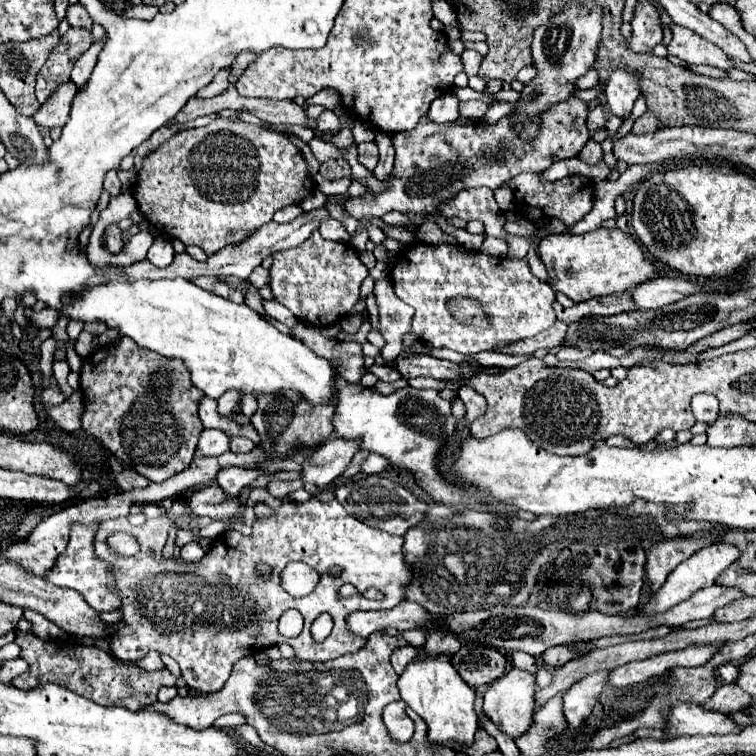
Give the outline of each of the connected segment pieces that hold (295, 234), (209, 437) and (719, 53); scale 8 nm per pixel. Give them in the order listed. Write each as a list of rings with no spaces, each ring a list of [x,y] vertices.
[[[315,208],[311,212],[303,212],[299,218],[295,218],[289,224],[279,224],[279,222],[267,222],[263,224],[251,238],[247,238],[247,242],[241,242],[237,246],[225,246],[223,250],[219,250],[217,254],[209,256],[205,262],[197,262],[193,260],[189,254],[175,254],[173,262],[165,268],[157,268],[153,266],[147,258],[133,262],[129,266],[123,268],[123,274],[127,274],[127,278],[131,278],[131,282],[139,280],[139,278],[147,278],[147,280],[159,280],[159,278],[187,278],[187,280],[195,280],[199,276],[237,276],[241,280],[247,280],[249,274],[261,264],[263,258],[271,256],[273,252],[279,252],[283,248],[293,248],[299,246],[303,240],[307,240],[313,230],[317,230],[321,226],[323,220],[327,220],[329,210],[327,208]]]
[[[203,430],[197,450],[203,456],[219,456],[229,450],[229,436],[223,430]]]
[[[673,24],[671,34],[673,34],[673,38],[667,46],[669,54],[685,60],[687,64],[711,64],[711,66],[717,66],[723,70],[733,66],[729,56],[721,48],[707,42],[705,38],[701,38],[693,30]]]

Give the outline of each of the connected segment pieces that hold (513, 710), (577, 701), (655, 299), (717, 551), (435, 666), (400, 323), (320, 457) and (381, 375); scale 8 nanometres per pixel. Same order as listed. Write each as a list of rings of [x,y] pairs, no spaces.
[[[511,668],[505,672],[503,678],[495,680],[487,692],[485,692],[485,704],[483,704],[483,712],[487,714],[487,718],[507,736],[511,736],[513,740],[519,738],[519,734],[527,732],[531,728],[531,718],[535,712],[535,676],[531,676],[529,672]]]
[[[607,670],[595,672],[591,676],[585,676],[583,680],[575,682],[563,696],[565,702],[565,716],[569,722],[569,730],[575,734],[579,730],[579,724],[591,714],[597,696],[601,694],[605,682],[609,678]]]
[[[659,276],[659,278],[643,282],[631,290],[637,308],[641,308],[641,310],[663,308],[667,304],[673,304],[673,302],[687,298],[691,294],[697,294],[697,292],[705,292],[705,288],[683,276],[677,276],[677,278]]]
[[[713,544],[713,546],[707,546],[707,548],[699,550],[699,552],[693,554],[691,558],[683,560],[683,562],[681,562],[681,564],[669,574],[669,578],[665,580],[665,584],[661,586],[661,590],[655,592],[653,598],[645,604],[643,612],[645,612],[645,614],[665,612],[665,610],[673,608],[675,604],[687,600],[691,594],[695,594],[695,590],[699,590],[699,588],[707,588],[707,586],[715,584],[715,578],[717,578],[717,576],[719,576],[719,574],[721,574],[721,572],[723,572],[733,560],[737,560],[737,558],[739,558],[739,550],[737,550],[735,546],[729,546],[729,544],[725,544],[725,546]]]
[[[419,648],[419,656],[411,660],[403,674],[399,676],[399,690],[403,702],[413,708],[429,726],[429,738],[433,742],[445,744],[451,748],[453,740],[459,740],[463,744],[473,742],[473,734],[479,726],[477,716],[473,712],[473,700],[475,690],[469,688],[463,678],[457,674],[457,670],[451,666],[449,654],[437,654],[429,656]]]
[[[379,278],[373,292],[379,306],[379,332],[385,338],[381,354],[385,362],[389,362],[403,352],[403,336],[411,332],[411,318],[415,310],[393,292],[389,278]]]
[[[333,438],[319,446],[305,462],[301,470],[301,482],[311,482],[315,486],[327,486],[339,474],[343,474],[345,464],[351,462],[353,454],[359,450],[359,442]]]
[[[371,364],[371,366],[367,368],[367,372],[375,374],[375,376],[377,376],[379,380],[383,380],[383,382],[395,382],[395,380],[399,380],[399,378],[401,378],[401,374],[399,374],[395,368],[391,368],[391,366]]]

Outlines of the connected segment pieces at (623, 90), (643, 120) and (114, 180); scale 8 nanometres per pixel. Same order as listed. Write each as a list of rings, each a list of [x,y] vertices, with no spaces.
[[[617,70],[607,86],[605,86],[605,94],[607,94],[607,110],[611,114],[617,116],[627,116],[633,110],[635,100],[639,98],[639,84],[637,84],[637,76]]]
[[[643,114],[643,116],[639,116],[639,118],[635,120],[631,132],[633,132],[633,134],[647,134],[647,132],[653,132],[653,130],[659,130],[659,128],[663,128],[663,124],[661,124],[655,116]]]
[[[117,170],[109,171],[104,180],[104,189],[107,190],[113,197],[121,192],[121,183],[117,176]]]

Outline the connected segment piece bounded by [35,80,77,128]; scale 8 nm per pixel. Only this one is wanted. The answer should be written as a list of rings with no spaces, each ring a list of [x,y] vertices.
[[[71,80],[63,82],[63,86],[57,86],[55,94],[51,94],[51,98],[47,98],[47,102],[43,102],[41,108],[35,112],[37,126],[41,128],[59,126],[61,128],[63,124],[67,124],[75,94],[77,94],[77,86]]]

